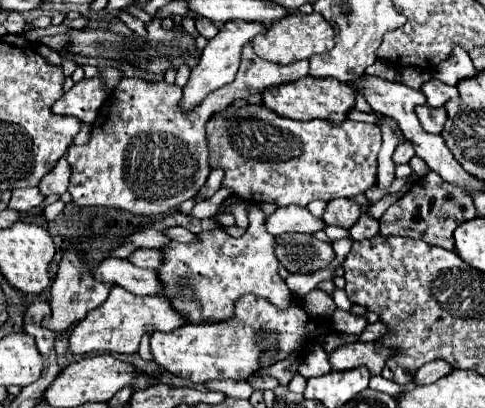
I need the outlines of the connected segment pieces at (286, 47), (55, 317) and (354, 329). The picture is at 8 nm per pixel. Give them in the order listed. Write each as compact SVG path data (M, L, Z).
M313 12L312 14L289 14L287 18L281 18L265 28L265 34L257 34L253 38L253 50L269 62L275 64L291 64L295 60L311 58L313 54L323 54L325 50L333 48L333 28L331 24L321 18L321 14Z
M69 248L61 262L59 262L59 270L55 276L55 282L51 286L51 296L49 296L49 304L51 304L51 316L43 320L43 326L55 330L55 332L63 332L67 330L71 324L75 324L77 320L83 320L87 312L91 312L93 308L101 306L107 300L111 284L99 284L91 278L91 270L85 268L75 252L75 248Z
M335 310L331 326L337 332L345 332L345 334L361 334L361 330L367 326L367 320L363 316L355 316L351 312L345 310Z

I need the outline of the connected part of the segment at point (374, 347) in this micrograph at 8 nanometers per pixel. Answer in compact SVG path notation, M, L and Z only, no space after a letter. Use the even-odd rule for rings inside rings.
M353 342L349 346L339 346L333 354L327 354L331 370L353 370L359 366L367 366L371 374L381 374L385 360L391 356L387 346L379 346L373 342Z

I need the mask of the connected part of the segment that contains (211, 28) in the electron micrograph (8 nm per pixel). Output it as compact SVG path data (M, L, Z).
M197 18L197 20L195 20L195 26L197 26L199 34L201 34L203 38L207 38L207 40L211 40L211 38L219 32L219 28L217 28L213 22L209 22L207 18Z

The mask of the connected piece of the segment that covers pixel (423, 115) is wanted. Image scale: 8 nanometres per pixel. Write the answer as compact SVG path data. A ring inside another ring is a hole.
M417 106L417 118L425 132L429 134L441 134L443 124L447 120L445 108L429 108L429 106Z

